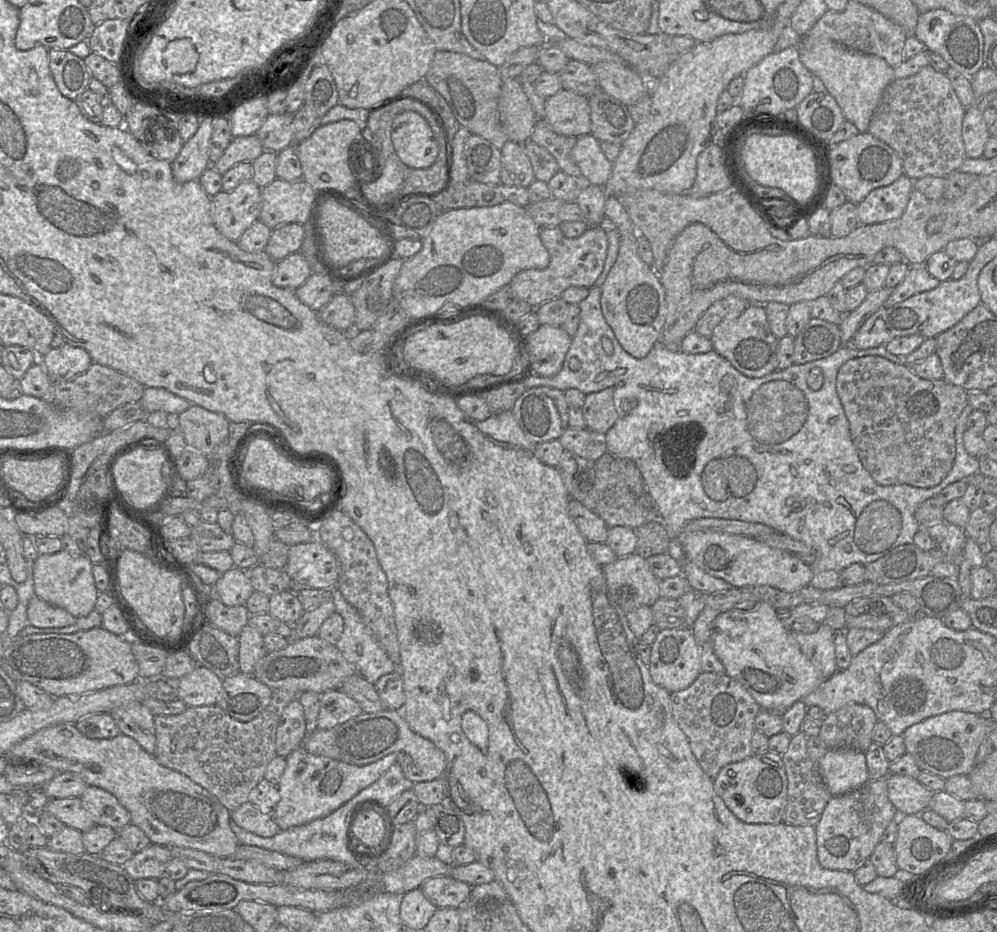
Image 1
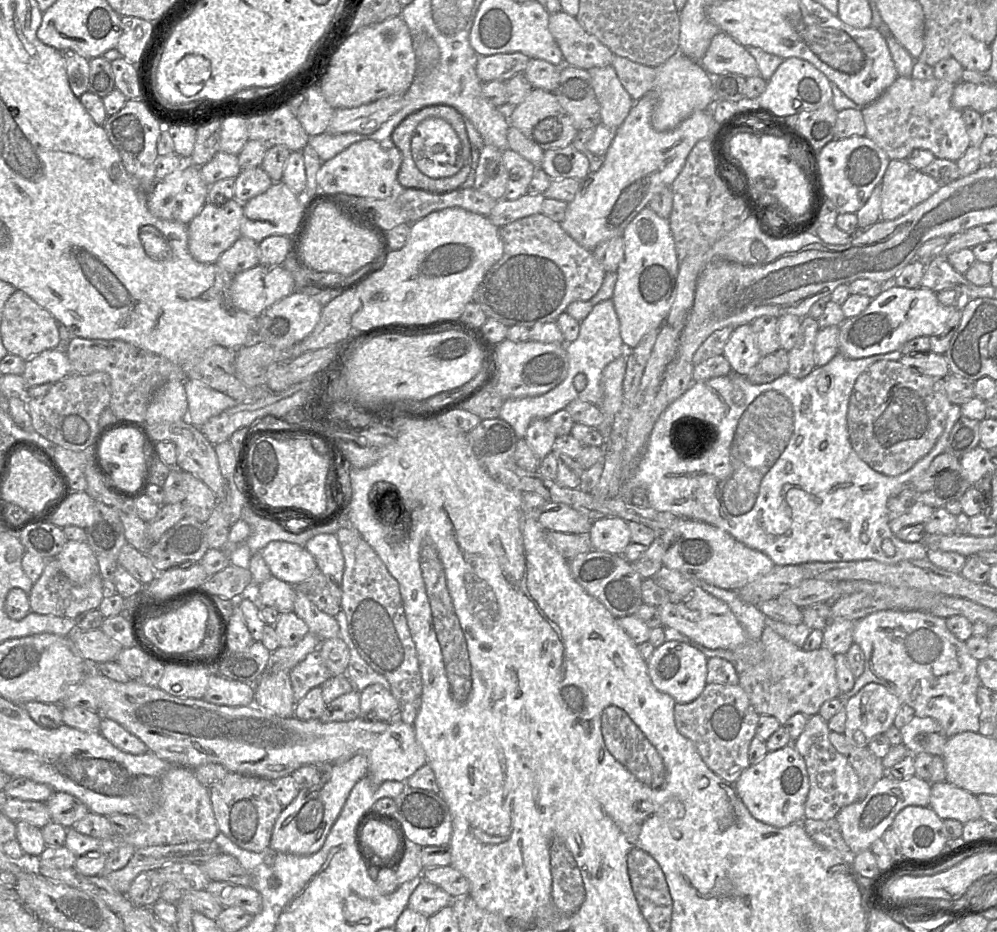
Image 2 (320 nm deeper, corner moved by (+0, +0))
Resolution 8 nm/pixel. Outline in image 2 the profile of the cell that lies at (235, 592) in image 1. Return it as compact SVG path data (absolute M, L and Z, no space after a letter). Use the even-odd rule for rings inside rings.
M271 576L253 588L253 596L260 606L270 606L280 613L294 612L295 586Z

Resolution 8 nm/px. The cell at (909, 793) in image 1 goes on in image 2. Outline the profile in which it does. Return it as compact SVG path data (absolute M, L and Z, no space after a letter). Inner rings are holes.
M947 781L931 783L929 807L942 820L954 819L964 824L981 818L976 796Z

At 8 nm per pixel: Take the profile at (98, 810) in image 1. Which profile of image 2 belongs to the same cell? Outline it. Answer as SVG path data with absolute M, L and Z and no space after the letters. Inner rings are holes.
M54 792L46 801L51 821L65 828L72 827L88 813L88 808L75 796L66 792Z

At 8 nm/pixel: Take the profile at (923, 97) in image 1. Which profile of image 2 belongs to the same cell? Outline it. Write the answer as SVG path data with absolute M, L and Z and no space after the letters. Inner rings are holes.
M899 76L878 99L861 111L866 127L865 136L873 140L890 160L906 160L913 151L925 149L931 151L935 158L956 162L970 146L970 139L961 110L951 104L954 87L954 83L942 79L920 80Z

